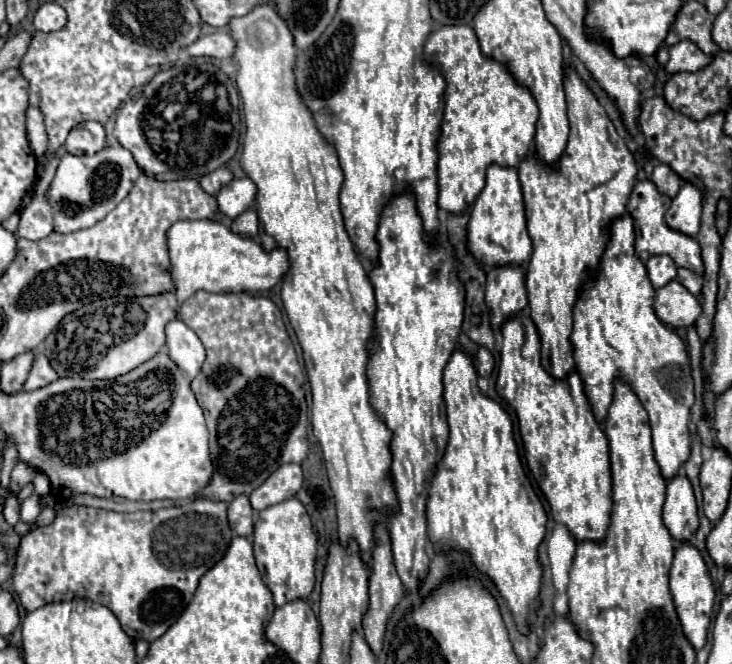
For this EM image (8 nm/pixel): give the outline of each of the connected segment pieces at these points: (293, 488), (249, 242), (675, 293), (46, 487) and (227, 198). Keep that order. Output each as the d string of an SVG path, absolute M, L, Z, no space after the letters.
M284 464L250 494L250 504L256 512L260 512L272 504L292 498L300 490L300 486L302 486L300 464Z
M182 220L168 230L168 250L172 262L172 278L176 284L178 304L194 292L264 292L282 282L288 272L288 254L284 248L266 252L254 238L234 234L228 226L212 220Z
M672 280L656 290L654 310L656 316L670 328L692 326L702 314L698 298L690 294L678 280Z
M38 472L32 482L34 482L34 492L36 492L36 494L44 496L44 494L50 492L50 482L48 482L48 476L46 476L46 474L40 474L40 472Z
M234 178L228 186L224 186L216 194L216 200L218 200L218 208L224 216L236 218L254 204L256 184L250 178L240 178L240 180Z

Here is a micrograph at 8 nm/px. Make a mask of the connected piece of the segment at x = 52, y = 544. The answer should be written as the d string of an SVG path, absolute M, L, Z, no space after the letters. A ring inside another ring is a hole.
M196 498L190 504L174 506L164 512L110 512L88 506L62 510L60 504L56 508L60 514L52 524L22 536L12 578L20 604L32 612L50 602L82 596L110 608L132 640L154 642L180 618L198 588L198 580L222 560L234 536L226 518L226 502L212 502L208 498ZM132 538L136 538L136 570L132 570Z

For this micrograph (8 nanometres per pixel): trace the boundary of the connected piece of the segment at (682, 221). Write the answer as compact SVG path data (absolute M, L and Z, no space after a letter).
M682 182L680 192L672 200L666 212L666 224L686 236L696 236L700 230L700 216L702 216L702 194L690 182Z

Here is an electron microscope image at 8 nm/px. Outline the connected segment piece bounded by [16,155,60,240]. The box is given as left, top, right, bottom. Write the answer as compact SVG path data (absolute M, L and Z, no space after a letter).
M59 155L49 160L46 172L40 176L38 186L32 192L32 202L20 212L20 224L18 224L18 230L16 230L16 234L20 238L40 240L40 238L46 238L52 232L54 216L52 216L52 208L48 204L48 186L54 178L59 163Z

